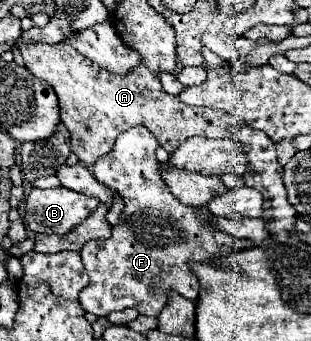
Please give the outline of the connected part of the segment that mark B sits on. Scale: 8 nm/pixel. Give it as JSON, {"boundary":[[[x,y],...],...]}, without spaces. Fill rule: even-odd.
{"boundary":[[[63,186],[51,190],[33,188],[25,200],[25,224],[35,234],[67,234],[97,206],[97,198],[87,198]]]}

